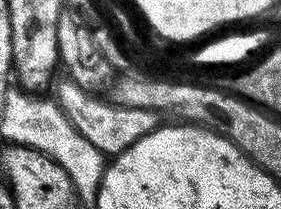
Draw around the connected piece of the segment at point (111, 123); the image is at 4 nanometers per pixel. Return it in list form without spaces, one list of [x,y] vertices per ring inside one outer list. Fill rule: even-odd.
[[[71,79],[59,81],[57,80],[54,85],[55,102],[65,113],[66,119],[76,129],[78,135],[82,135],[82,138],[92,143],[103,155],[115,155],[126,151],[126,147],[138,143],[138,139],[150,135],[162,124],[161,114],[154,111],[146,111],[142,107],[114,105],[108,99],[99,101],[98,98],[91,97],[93,94],[76,84],[75,81]]]

